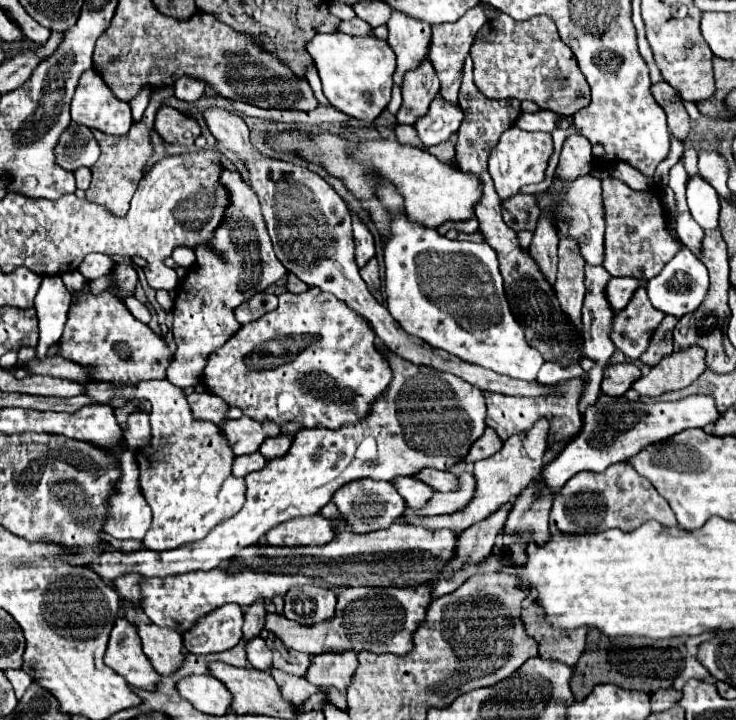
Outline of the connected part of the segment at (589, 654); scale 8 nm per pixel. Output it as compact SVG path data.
M589 629L585 651L575 665L571 689L577 699L585 697L585 687L589 691L599 683L615 683L623 689L655 693L657 689L673 687L673 681L681 675L685 667L685 655L685 637L661 641L653 641L649 637L605 637L605 633L597 633L597 629Z

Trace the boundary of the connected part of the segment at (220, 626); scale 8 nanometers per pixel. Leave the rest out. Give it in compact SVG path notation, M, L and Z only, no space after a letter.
M223 605L213 613L201 617L189 633L183 633L185 649L195 655L219 653L235 647L241 637L243 611L237 605Z

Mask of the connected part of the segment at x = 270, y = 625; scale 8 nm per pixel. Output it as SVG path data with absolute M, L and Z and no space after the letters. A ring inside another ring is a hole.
M429 585L419 589L399 589L399 587L345 587L337 595L335 619L303 627L289 621L277 613L265 613L265 629L281 639L287 647L317 655L325 651L373 651L373 653L395 653L405 655L413 649L413 631L423 623L425 611L431 603Z

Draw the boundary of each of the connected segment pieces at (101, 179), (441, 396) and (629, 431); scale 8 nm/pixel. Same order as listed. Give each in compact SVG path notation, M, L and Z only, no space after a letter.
M165 87L161 89L159 93L153 93L151 95L151 101L149 101L149 107L145 109L145 115L139 123L133 123L133 127L129 129L127 135L121 135L121 137L115 137L115 135L105 135L101 131L93 131L93 135L97 137L99 141L99 147L101 147L101 157L99 161L91 167L91 173L93 173L93 179L91 179L91 187L87 189L87 201L91 203L97 203L97 205L103 205L107 207L111 213L115 213L117 217L125 217L127 211L129 211L129 201L131 197L135 195L137 191L137 185L145 173L145 165L147 161L151 159L153 155L153 145L149 141L149 133L153 129L153 121L155 121L155 113L157 109L161 107L161 101L169 99L173 95L173 89L171 87Z
M383 351L383 357L393 369L393 381L385 393L373 401L369 415L363 421L343 425L337 431L325 427L303 427L283 457L269 461L261 471L253 471L245 477L247 501L243 509L237 515L221 521L207 537L197 543L181 545L179 549L161 553L147 549L133 555L115 551L103 553L99 563L93 563L91 569L105 583L111 583L129 571L141 573L143 577L169 577L189 571L209 571L239 555L243 547L255 545L275 525L295 517L317 515L329 503L333 493L349 481L363 477L377 481L415 477L425 467L449 471L469 453L471 445L487 427L483 391L451 373L443 373L431 367L415 367L413 363L395 357L389 351Z
M601 393L597 403L587 407L579 437L569 441L569 445L565 445L565 449L543 467L541 477L545 485L557 491L579 471L601 473L613 463L629 461L633 455L645 449L645 445L665 441L691 427L705 427L709 423L715 423L717 419L719 413L715 401L709 395L695 395L669 403L643 403L627 401L625 397L609 397Z

